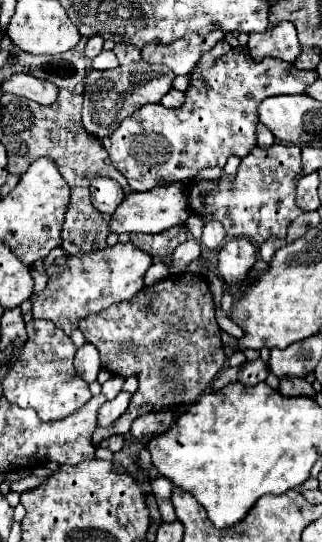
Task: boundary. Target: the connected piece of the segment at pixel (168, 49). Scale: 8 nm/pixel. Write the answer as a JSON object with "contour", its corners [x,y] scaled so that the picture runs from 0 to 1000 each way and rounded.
{"contour":[[[655,55],[643,63],[575,63],[543,81],[525,85],[457,85],[444,89],[444,111],[457,118],[512,118],[537,129],[543,140],[575,140],[599,129],[599,122],[618,114],[624,100],[680,74],[699,70],[699,55]]]}

